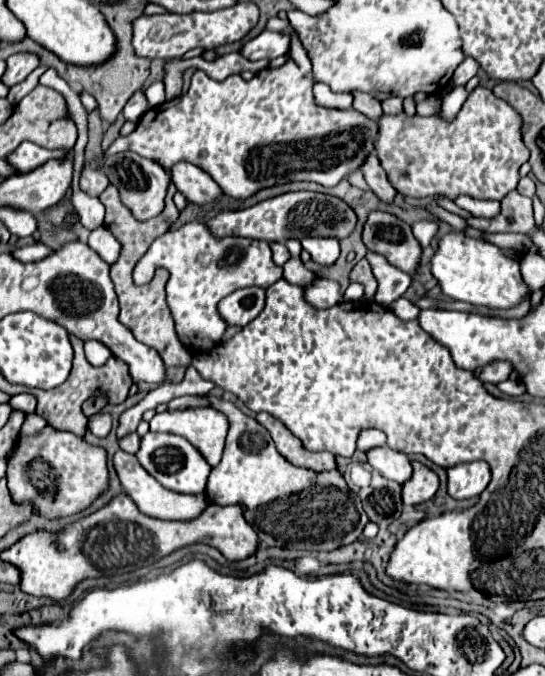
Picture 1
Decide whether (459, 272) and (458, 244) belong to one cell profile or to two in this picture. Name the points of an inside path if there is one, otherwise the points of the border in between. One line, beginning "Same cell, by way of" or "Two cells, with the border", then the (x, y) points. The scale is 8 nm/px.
Same cell, by way of (455, 258)

